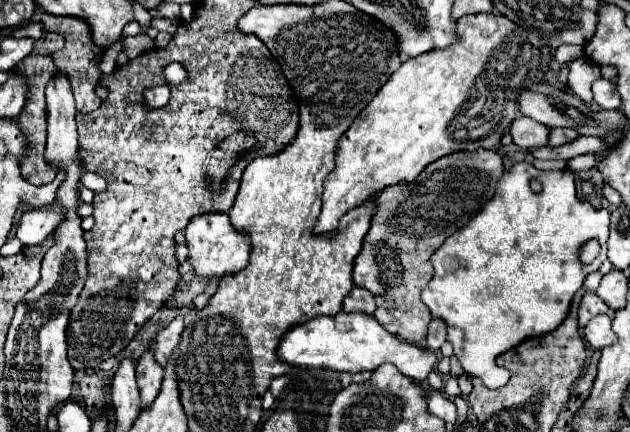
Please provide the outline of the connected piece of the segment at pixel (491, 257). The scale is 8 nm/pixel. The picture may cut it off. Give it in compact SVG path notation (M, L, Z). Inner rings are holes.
M522 161L502 175L496 195L484 205L480 215L476 215L462 231L450 235L436 249L430 259L434 265L434 277L422 291L422 301L434 317L442 317L446 321L448 341L452 343L462 369L470 377L478 377L488 389L504 387L510 379L510 371L496 367L494 359L518 345L522 339L544 335L564 321L572 297L582 287L586 275L600 269L606 261L608 219L610 213L606 209L596 209L586 197L578 197L572 171L540 171ZM532 177L542 183L540 193L530 189ZM592 237L600 241L600 255L590 265L582 265L578 261L578 247ZM446 257L456 261L456 269L446 271Z

